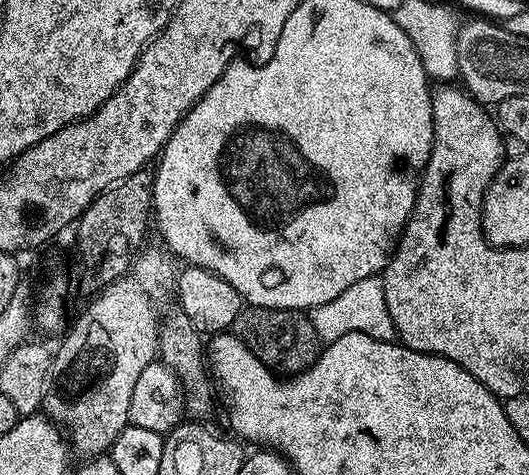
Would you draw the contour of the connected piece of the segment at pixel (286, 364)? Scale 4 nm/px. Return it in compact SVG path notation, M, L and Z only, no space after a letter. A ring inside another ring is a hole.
M245 305L231 330L269 369L279 375L296 375L317 361L323 347L308 314L302 310L265 308Z

